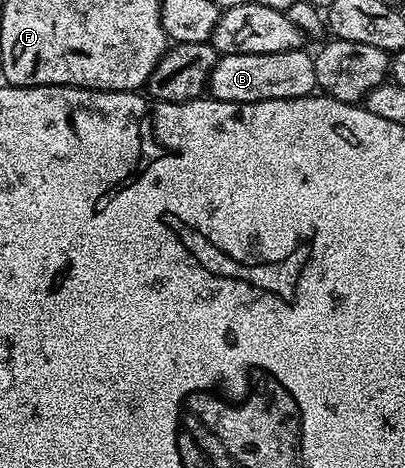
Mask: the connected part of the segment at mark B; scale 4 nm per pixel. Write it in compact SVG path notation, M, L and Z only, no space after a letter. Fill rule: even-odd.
M300 47L290 49L284 53L262 53L261 55L241 55L240 53L224 53L220 56L219 62L213 67L213 75L209 86L209 93L214 100L224 101L225 103L257 103L258 101L268 101L269 99L293 99L294 97L310 97L316 92L317 86L315 83L315 58L309 52L306 53L306 48Z

